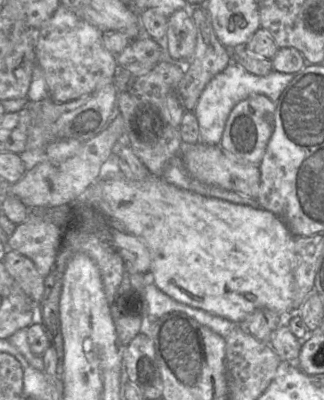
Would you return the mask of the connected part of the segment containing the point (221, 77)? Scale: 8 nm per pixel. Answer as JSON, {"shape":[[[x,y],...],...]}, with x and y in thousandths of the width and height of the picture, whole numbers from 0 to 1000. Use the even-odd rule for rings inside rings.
{"shape":[[[713,155],[636,213],[596,275],[611,298],[617,353],[645,363],[679,363],[698,303],[731,258],[775,238],[812,235],[855,260],[867,235],[910,188],[840,175],[821,190],[796,190],[762,180],[750,165]]]}

